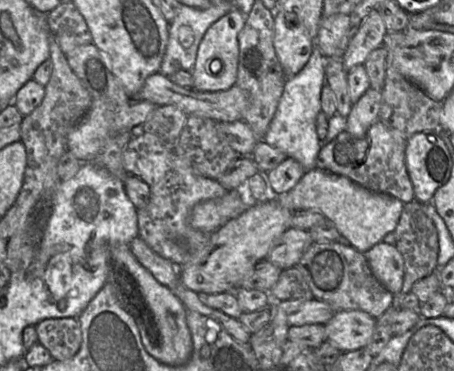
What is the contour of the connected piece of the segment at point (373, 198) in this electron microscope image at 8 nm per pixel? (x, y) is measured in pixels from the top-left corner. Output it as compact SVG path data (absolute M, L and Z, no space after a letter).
M312 168L289 191L265 198L274 198L282 207L291 212L313 209L332 221L340 233L340 242L346 242L357 251L364 253L384 236L393 232L403 209L403 202L396 197L370 191L348 177Z

